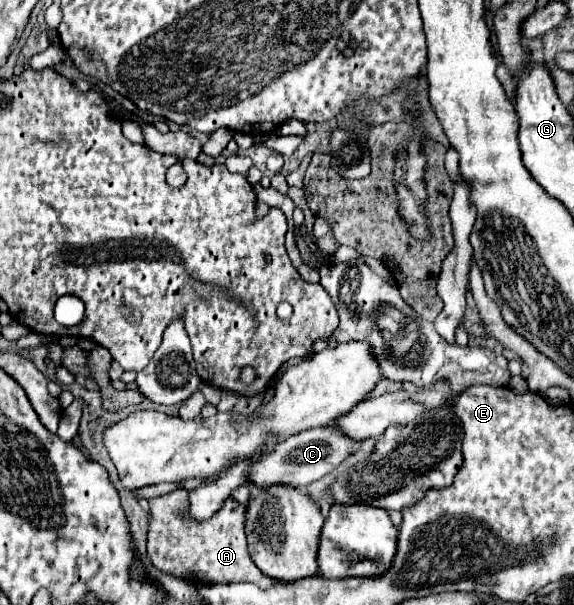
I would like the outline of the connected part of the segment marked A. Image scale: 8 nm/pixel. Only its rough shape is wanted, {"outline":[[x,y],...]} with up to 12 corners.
{"outline":[[189,490],[149,500],[147,556],[195,584],[271,588],[251,560],[245,506],[189,516]]}

